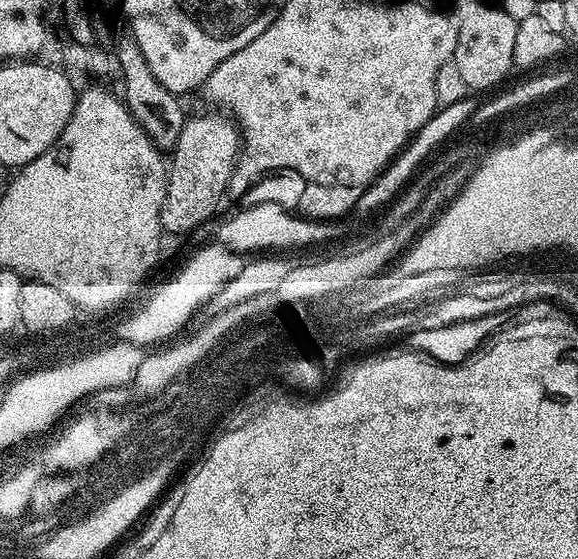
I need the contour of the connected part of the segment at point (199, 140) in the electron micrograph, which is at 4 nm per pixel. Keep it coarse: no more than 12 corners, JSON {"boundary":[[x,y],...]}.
{"boundary":[[190,115],[168,159],[167,236],[214,219],[238,162],[233,120]]}

